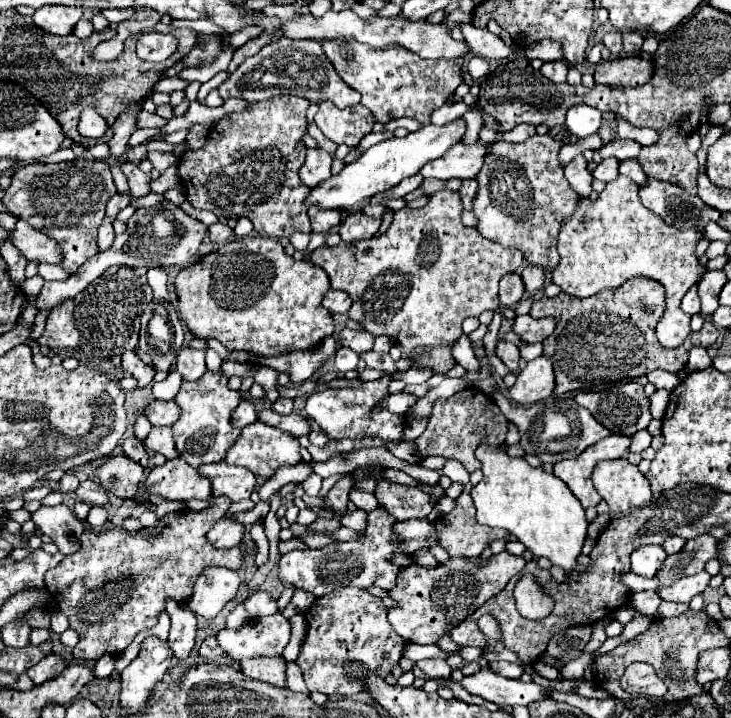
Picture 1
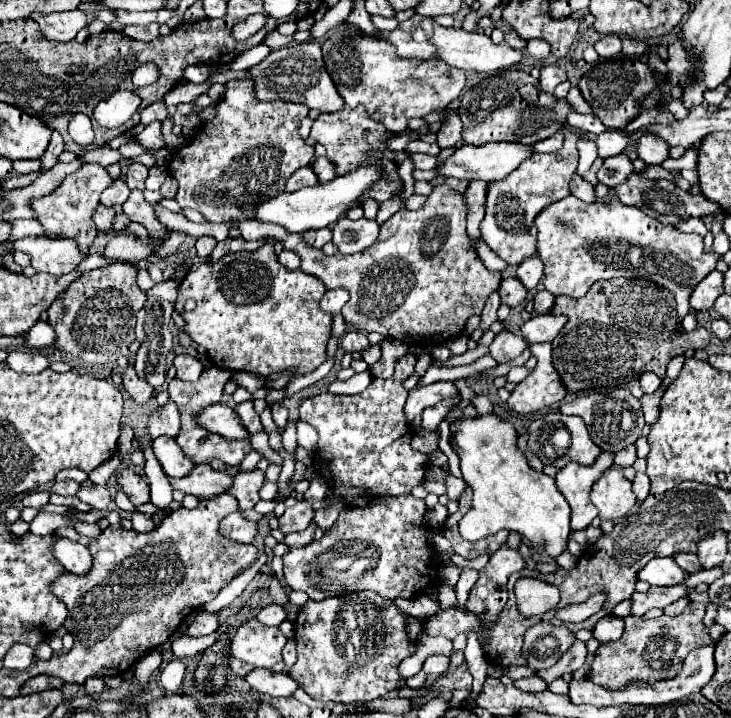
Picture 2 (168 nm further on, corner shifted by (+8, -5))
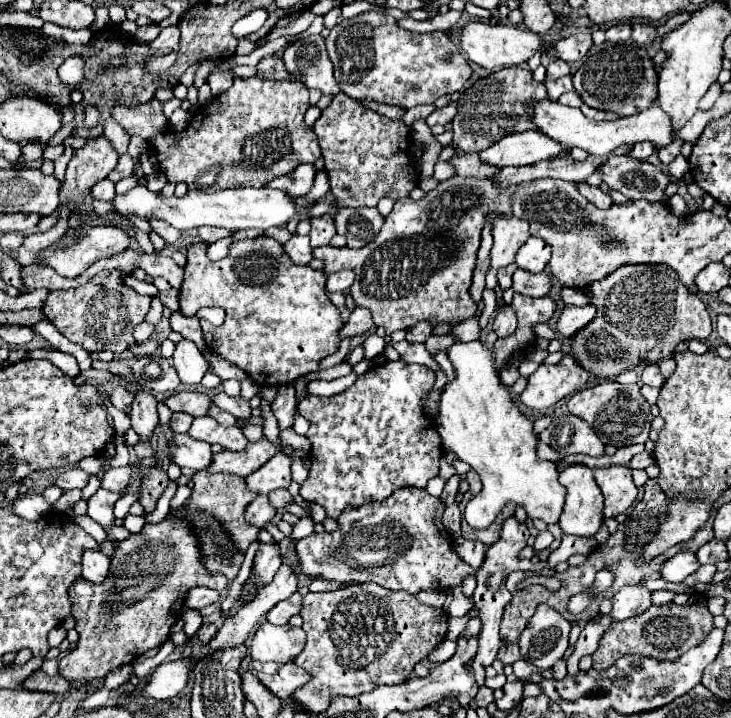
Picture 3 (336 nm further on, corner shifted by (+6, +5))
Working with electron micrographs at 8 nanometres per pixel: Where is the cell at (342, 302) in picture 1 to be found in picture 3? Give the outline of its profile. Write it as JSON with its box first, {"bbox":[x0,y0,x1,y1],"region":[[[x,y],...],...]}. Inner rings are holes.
{"bbox":[326,269,354,291],"region":[[[342,269],[342,271],[336,271],[336,273],[328,275],[326,287],[330,291],[346,291],[346,289],[350,289],[352,283],[354,283],[354,273],[350,269]]]}

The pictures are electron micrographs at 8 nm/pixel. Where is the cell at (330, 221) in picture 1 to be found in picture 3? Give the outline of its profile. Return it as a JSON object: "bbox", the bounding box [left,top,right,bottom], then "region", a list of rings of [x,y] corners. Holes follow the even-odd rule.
{"bbox":[310,215,336,249],"region":[[[330,215],[316,217],[310,223],[312,223],[312,231],[310,231],[310,245],[312,245],[312,249],[322,247],[322,245],[328,245],[330,239],[336,235],[334,219]]]}

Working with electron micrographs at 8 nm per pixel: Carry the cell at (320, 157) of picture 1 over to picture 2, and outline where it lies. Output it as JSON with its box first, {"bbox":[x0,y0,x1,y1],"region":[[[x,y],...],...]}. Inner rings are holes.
{"bbox":[286,165,318,193],"region":[[[310,165],[292,173],[292,177],[286,183],[286,191],[292,193],[292,191],[298,191],[300,187],[306,187],[306,185],[318,185],[318,177],[316,177],[316,173],[312,171]]]}

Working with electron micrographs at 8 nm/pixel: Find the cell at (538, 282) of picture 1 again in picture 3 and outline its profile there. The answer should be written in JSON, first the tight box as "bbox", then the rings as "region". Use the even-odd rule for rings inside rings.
{"bbox":[516,237,550,273],"region":[[[530,237],[516,253],[516,265],[530,273],[540,273],[550,261],[550,245],[538,237]]]}

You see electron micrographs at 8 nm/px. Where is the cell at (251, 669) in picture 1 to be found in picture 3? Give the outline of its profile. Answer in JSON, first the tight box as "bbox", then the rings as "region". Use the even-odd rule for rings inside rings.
{"bbox":[258,663,310,699],"region":[[[288,663],[288,665],[282,665],[278,669],[278,673],[274,675],[266,675],[266,673],[258,673],[258,679],[278,697],[278,699],[288,699],[292,697],[292,693],[306,685],[310,681],[310,673],[294,663]]]}

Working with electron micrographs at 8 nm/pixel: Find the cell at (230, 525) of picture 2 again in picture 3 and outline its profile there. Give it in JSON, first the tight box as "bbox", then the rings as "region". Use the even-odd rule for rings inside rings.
{"bbox":[246,495,276,529],"region":[[[258,495],[246,511],[246,521],[252,525],[258,525],[258,529],[264,529],[264,523],[268,523],[276,515],[276,509],[270,505],[268,495]]]}

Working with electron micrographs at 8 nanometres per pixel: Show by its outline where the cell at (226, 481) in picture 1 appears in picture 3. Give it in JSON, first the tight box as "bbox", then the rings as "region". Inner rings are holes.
{"bbox":[246,453,292,495],"region":[[[284,453],[274,455],[258,471],[246,477],[248,487],[260,495],[268,495],[276,489],[288,489],[292,483],[292,459]]]}

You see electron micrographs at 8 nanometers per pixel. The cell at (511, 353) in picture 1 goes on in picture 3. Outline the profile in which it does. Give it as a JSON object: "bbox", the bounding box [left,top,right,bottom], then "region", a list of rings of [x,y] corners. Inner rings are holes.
{"bbox":[492,305,516,337],"region":[[[506,305],[502,311],[498,311],[498,315],[492,319],[492,329],[498,337],[508,337],[516,331],[516,311],[512,305]]]}

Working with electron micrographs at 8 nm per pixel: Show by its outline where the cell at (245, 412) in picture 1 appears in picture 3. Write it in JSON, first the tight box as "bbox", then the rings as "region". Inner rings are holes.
{"bbox":[164,391,212,417],"region":[[[190,391],[168,395],[164,399],[164,403],[170,407],[170,411],[174,411],[174,413],[190,413],[192,417],[206,415],[208,407],[212,405],[208,395],[204,395],[204,393],[190,393]]]}

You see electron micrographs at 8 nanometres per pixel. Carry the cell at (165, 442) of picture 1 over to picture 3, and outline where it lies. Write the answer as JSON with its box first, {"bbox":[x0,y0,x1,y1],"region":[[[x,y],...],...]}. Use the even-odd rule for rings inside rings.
{"bbox":[168,435,212,471],"region":[[[174,435],[174,439],[168,445],[168,453],[180,469],[204,471],[212,463],[210,445],[196,441],[190,435]]]}

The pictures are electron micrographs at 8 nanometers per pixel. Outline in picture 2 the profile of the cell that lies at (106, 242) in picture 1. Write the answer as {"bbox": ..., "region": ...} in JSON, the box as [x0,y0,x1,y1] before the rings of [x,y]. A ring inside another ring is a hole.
{"bbox":[94,205,116,235],"region":[[[100,205],[100,207],[98,207],[98,211],[96,211],[96,215],[94,215],[94,223],[96,223],[98,231],[100,231],[100,233],[104,233],[104,235],[112,233],[114,217],[116,217],[116,211],[114,211],[114,209],[106,209],[106,207],[102,207],[102,205]]]}

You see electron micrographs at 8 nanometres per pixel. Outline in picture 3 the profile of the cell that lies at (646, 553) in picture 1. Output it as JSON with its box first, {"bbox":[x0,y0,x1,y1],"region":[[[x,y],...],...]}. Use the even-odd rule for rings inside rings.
{"bbox":[660,551,700,581],"region":[[[680,551],[676,553],[672,559],[668,559],[666,563],[662,563],[662,569],[660,569],[660,575],[666,579],[666,581],[684,581],[688,575],[692,575],[696,569],[700,567],[698,559],[696,559],[696,553],[692,551]]]}

